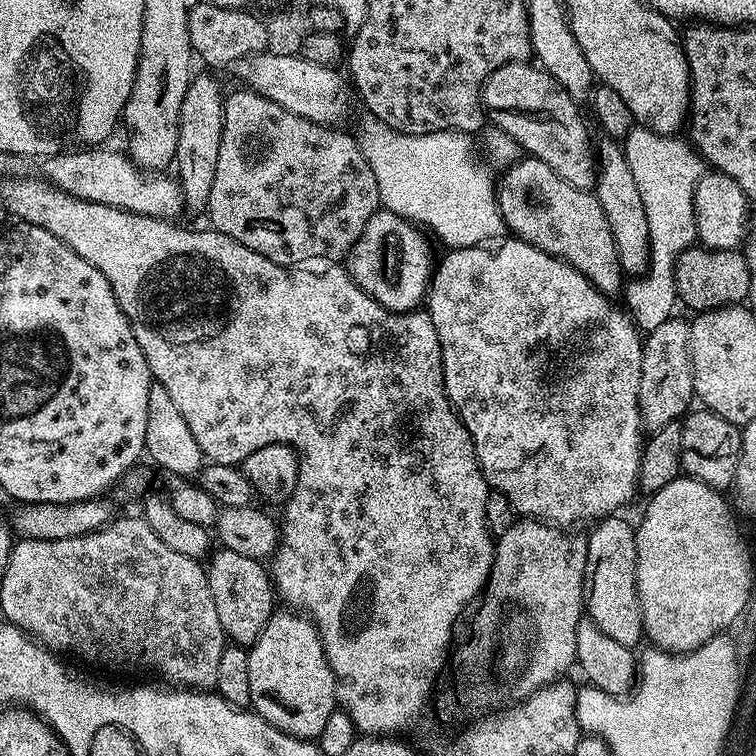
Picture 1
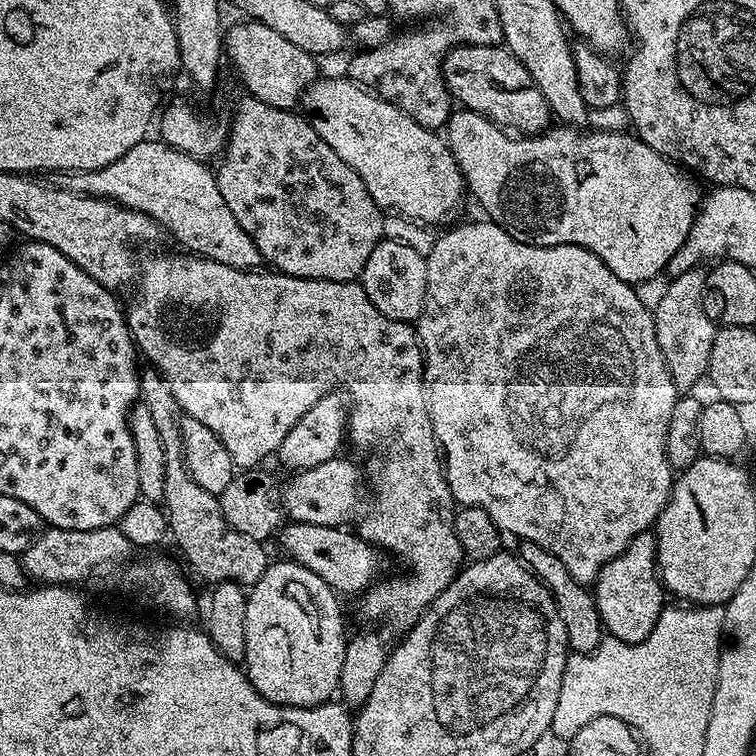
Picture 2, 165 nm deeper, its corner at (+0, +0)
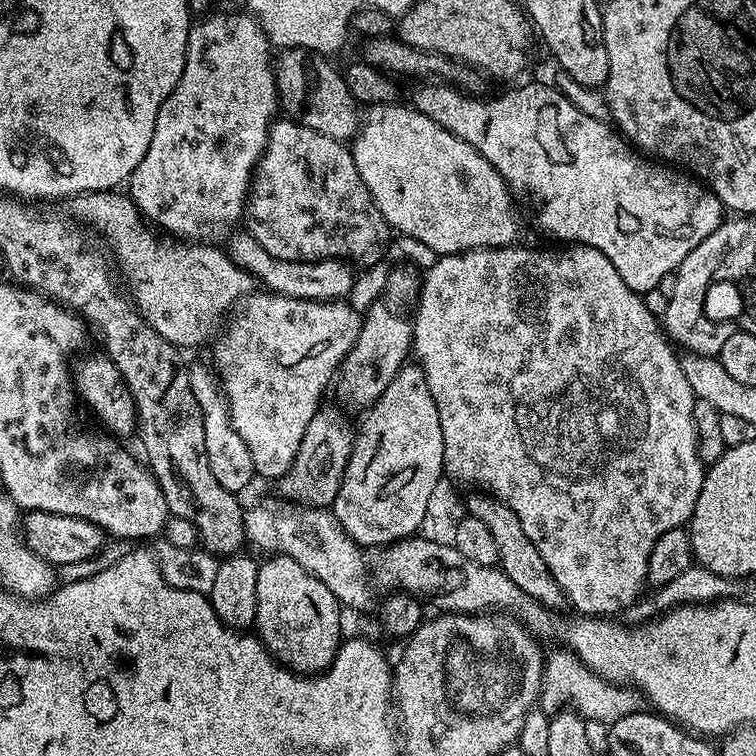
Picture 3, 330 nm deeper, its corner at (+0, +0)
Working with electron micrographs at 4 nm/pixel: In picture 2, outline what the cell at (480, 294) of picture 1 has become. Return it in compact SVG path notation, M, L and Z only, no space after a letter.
M483 223L464 224L461 228L452 228L441 236L437 235L432 249L426 254L426 296L418 319L418 335L420 351L424 353L424 389L436 442L440 445L444 461L444 472L457 505L486 510L501 533L508 535L509 532L517 536L517 541L550 550L550 554L554 554L554 558L560 559L562 566L570 570L574 582L592 586L601 570L618 558L634 537L655 525L670 498L674 469L664 447L678 389L670 378L666 358L662 358L662 346L658 346L653 309L642 306L642 298L638 298L635 287L622 282L622 278L618 278L618 274L614 274L602 258L590 254L590 250L582 246L538 246L518 242L496 224Z

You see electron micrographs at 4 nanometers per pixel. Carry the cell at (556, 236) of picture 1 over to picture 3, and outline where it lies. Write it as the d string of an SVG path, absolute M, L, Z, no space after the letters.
M448 82L425 84L428 85L416 92L416 111L462 138L462 142L474 146L474 150L498 170L513 201L524 203L532 211L537 226L546 235L556 240L572 240L568 242L606 254L630 290L643 294L658 288L661 279L675 273L682 258L725 219L724 204L711 188L675 167L653 162L637 151L611 123L590 118L590 114L578 110L559 87L524 84L505 96L479 100L472 96L476 94L469 94Z

